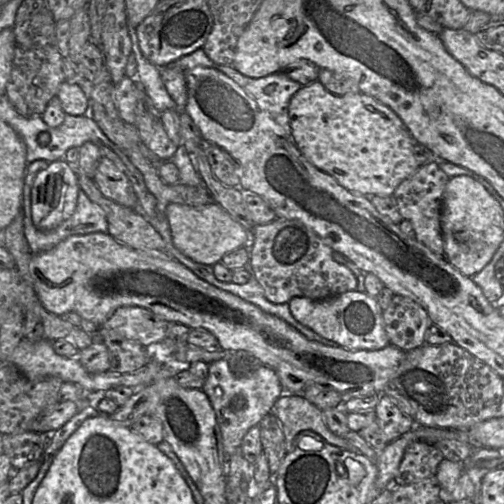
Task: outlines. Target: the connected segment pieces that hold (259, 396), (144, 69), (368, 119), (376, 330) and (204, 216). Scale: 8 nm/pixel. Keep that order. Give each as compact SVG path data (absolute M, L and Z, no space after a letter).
M226 359L217 360L217 361L214 361L214 362L209 364L208 374L205 377L205 382L204 382L204 384L203 384L201 389L207 395L207 397L208 397L210 403L211 403L211 406L212 406L212 408L214 410L214 413L215 413L216 424L217 424L217 427L218 427L219 434L221 435L222 451L223 451L223 473L224 473L224 463L226 461L228 461L229 458L232 455L234 455L235 453L237 453L240 450L240 446L241 446L241 443L242 443L244 435L247 433L247 431L251 427L259 425L260 421L262 420L262 418L267 413L272 412L272 408L273 408L275 402L277 401L277 399L279 397L281 397L283 395L284 391L283 391L283 388L282 388L281 384L280 384L280 381L279 381L279 378L278 378L276 372L271 367L268 367L268 366L265 366L263 364L260 364L258 366L258 368L254 372L251 373L251 375L235 376L232 373L232 371L230 370L229 364L228 364Z
M127 24L127 28L132 42L131 53L137 64L136 82L143 87L153 107L160 114L166 110L175 109L175 103L163 84L158 67L148 62L139 48L135 28L130 24Z
M319 81L311 82L302 86L291 98L288 107L289 121L292 139L300 150L301 154L316 168L333 177L345 189L363 196L392 196L396 188L408 177L410 177L421 166L426 164L425 158L419 154L418 143L411 136L410 132L398 117L398 115L386 105L375 98L362 94L351 93L345 95L334 95L329 92Z
M349 291L325 300L294 297L288 305L296 321L338 346L349 350L379 350L390 345L383 325L383 310L376 298L365 292Z
M214 202L199 207L171 203L166 208L166 216L174 246L183 255L200 264L212 266L228 252L247 247L253 239L253 232L242 227Z

